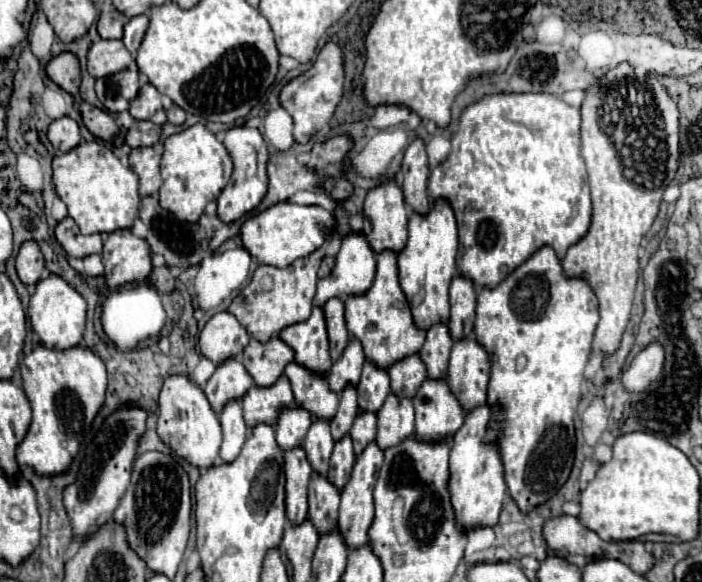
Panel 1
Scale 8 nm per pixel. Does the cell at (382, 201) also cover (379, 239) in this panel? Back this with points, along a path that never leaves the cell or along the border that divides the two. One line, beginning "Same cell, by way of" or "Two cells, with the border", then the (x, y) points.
Same cell, by way of (380, 220)

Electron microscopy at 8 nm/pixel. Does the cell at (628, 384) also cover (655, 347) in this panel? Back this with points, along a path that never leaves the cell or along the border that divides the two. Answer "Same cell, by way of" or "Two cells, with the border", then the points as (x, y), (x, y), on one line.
Same cell, by way of (642, 365)

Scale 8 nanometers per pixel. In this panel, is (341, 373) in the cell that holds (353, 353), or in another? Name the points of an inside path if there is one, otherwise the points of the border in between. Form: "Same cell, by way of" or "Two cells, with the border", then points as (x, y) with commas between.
Same cell, by way of (350, 371)

